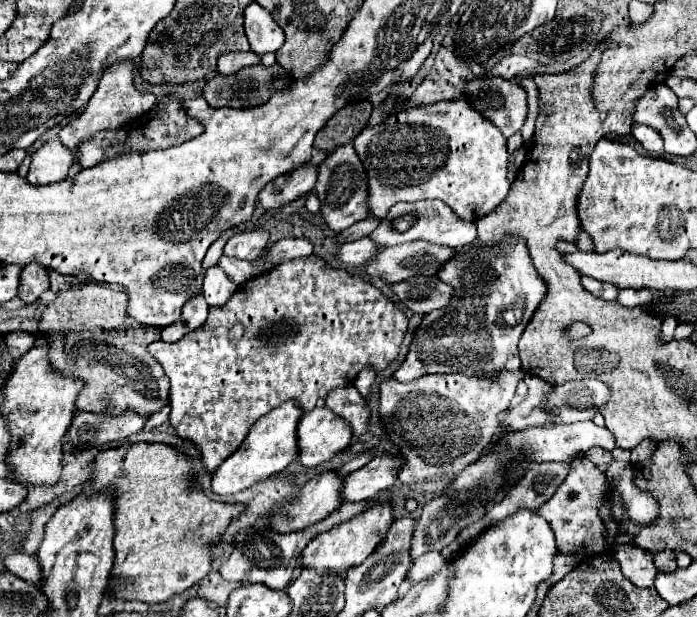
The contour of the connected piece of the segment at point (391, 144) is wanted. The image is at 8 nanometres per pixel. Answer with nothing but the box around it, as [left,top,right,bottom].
[355,101,509,221]

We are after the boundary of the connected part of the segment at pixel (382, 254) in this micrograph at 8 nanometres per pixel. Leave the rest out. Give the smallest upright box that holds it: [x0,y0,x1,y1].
[365,241,457,283]

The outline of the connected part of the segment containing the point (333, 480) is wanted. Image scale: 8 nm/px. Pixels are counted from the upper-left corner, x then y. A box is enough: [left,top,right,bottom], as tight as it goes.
[273,469,343,533]

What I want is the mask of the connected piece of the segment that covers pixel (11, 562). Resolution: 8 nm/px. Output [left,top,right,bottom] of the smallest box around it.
[3,551,43,583]

